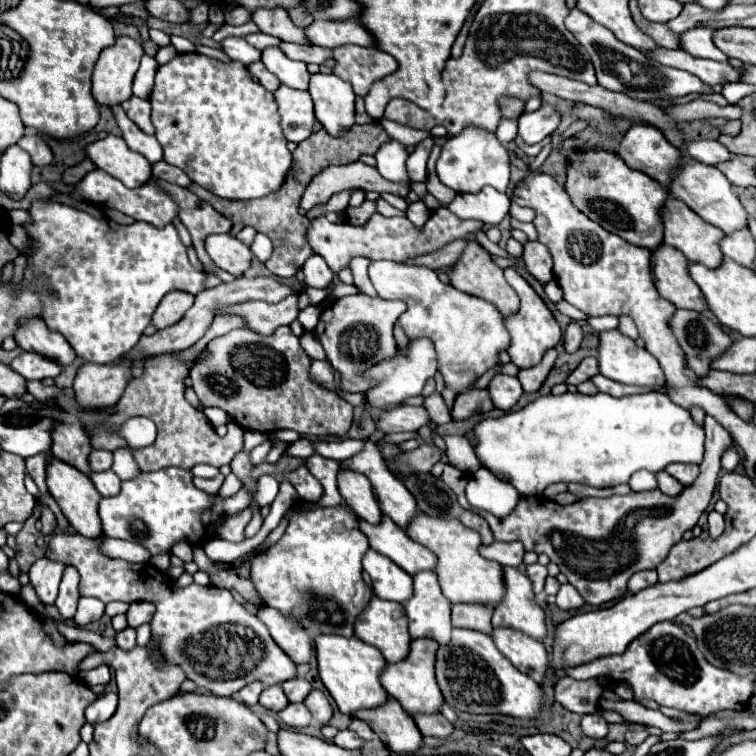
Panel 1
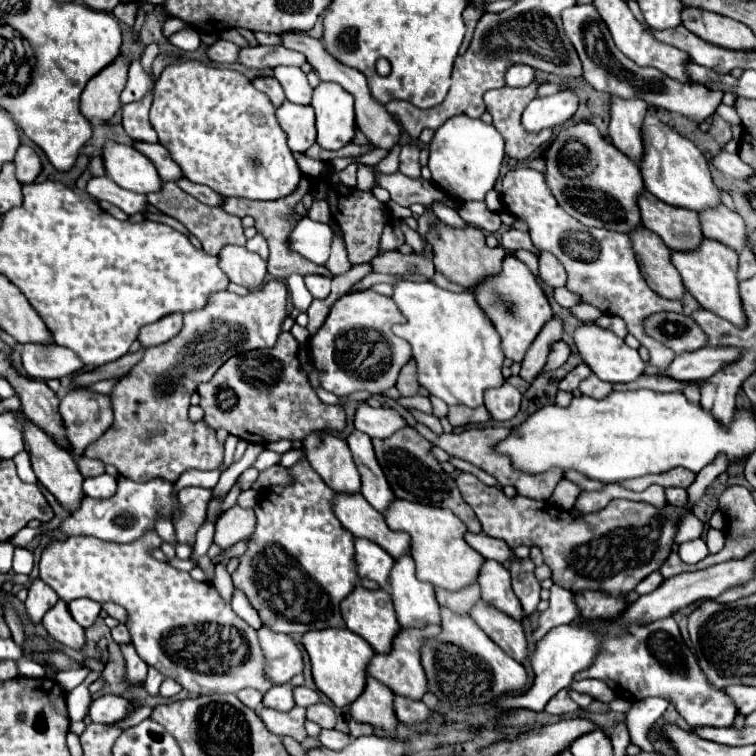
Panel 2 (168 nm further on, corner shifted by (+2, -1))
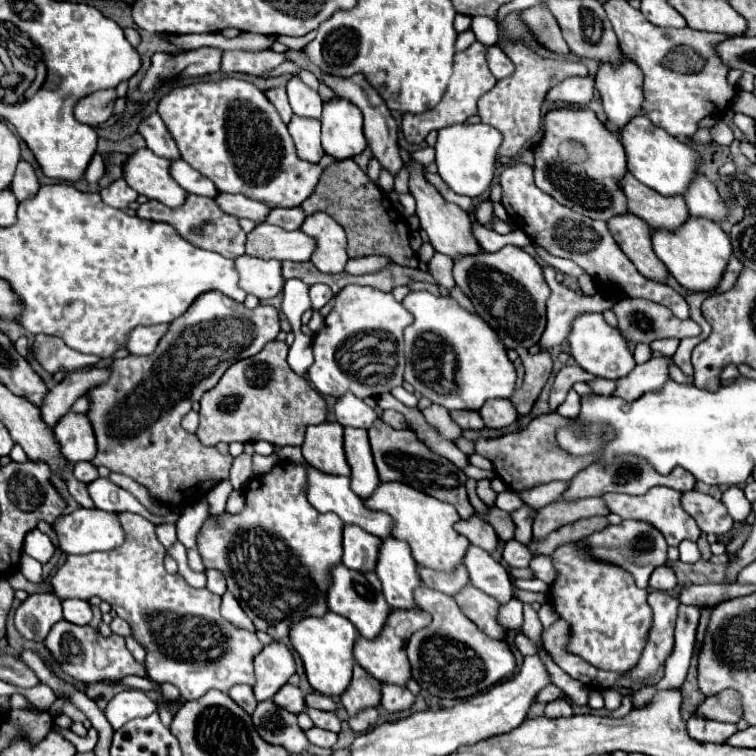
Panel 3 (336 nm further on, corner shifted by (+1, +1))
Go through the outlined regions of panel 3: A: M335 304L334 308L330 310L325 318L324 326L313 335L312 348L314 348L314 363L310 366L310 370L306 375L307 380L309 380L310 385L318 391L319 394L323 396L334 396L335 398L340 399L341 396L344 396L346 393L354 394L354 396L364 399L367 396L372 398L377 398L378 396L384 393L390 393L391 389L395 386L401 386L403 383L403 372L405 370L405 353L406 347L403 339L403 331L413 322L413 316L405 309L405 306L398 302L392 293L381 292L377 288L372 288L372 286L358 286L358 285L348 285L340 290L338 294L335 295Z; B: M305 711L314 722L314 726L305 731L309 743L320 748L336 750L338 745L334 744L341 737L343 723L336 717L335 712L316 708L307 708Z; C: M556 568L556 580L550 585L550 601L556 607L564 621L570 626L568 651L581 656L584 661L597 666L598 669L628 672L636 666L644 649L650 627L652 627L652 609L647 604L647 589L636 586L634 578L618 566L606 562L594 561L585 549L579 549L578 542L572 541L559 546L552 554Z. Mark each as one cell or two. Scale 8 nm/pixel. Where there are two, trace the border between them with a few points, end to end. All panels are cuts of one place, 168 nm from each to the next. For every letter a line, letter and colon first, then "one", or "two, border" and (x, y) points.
A: one
B: two, border (314, 726), (329, 729), (340, 734)
C: one

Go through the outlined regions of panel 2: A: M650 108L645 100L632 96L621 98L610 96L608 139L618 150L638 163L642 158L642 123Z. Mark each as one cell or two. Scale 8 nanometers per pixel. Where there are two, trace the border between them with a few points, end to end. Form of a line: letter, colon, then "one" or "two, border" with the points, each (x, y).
A: one

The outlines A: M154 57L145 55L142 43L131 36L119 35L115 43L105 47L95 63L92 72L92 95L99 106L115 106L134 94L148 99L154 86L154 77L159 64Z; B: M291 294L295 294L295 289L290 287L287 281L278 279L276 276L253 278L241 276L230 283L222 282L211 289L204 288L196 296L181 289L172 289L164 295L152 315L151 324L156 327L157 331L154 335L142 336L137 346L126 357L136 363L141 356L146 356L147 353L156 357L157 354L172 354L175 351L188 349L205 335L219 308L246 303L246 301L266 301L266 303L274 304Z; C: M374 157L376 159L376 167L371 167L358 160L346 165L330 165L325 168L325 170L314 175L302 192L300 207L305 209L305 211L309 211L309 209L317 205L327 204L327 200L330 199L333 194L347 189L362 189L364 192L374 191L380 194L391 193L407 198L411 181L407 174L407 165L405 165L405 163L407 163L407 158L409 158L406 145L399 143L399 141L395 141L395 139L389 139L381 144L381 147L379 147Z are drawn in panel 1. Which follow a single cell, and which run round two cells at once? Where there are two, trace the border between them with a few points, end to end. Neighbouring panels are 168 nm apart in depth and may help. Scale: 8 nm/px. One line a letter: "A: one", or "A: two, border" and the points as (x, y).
A: two, border (144, 53), (132, 78), (132, 93)
B: two, border (195, 296), (192, 305), (180, 319), (157, 330)
C: two, border (376, 167), (379, 174), (389, 181), (406, 183), (408, 185)

